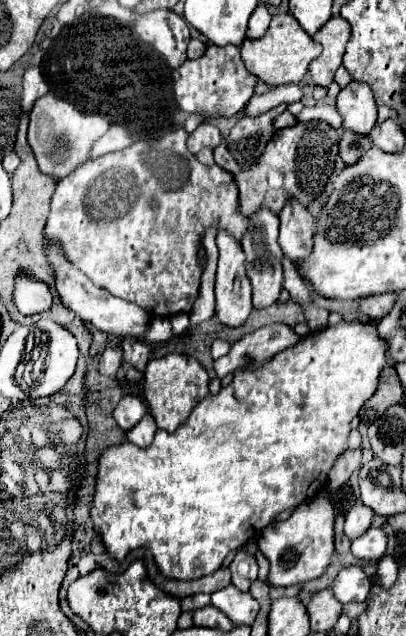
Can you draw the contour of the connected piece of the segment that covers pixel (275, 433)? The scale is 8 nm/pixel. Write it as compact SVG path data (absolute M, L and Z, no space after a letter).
M343 320L337 326L327 326L323 330L307 334L299 344L279 352L279 356L271 358L267 364L263 364L263 368L257 368L255 372L235 372L233 384L227 388L221 388L221 392L217 396L209 394L205 400L201 400L201 404L195 406L189 420L183 426L179 426L173 434L167 434L165 430L157 430L155 440L147 448L135 448L129 442L125 442L121 446L107 448L97 464L97 494L95 494L95 500L91 506L91 520L95 524L95 530L99 530L99 534L101 534L105 548L117 560L121 560L121 558L125 558L125 554L129 550L145 544L153 552L159 570L167 578L175 578L175 580L195 580L195 578L203 578L203 576L209 576L211 572L215 572L223 564L225 556L231 550L245 546L249 540L255 540L257 534L279 512L299 506L301 502L313 498L321 490L321 486L325 486L327 472L335 464L337 456L343 454L343 450L347 450L347 434L351 430L349 422L359 414L361 406L377 390L381 370L387 366L387 360L389 360L387 346L389 344L387 344L387 340L383 340L379 336L375 322L345 322Z

